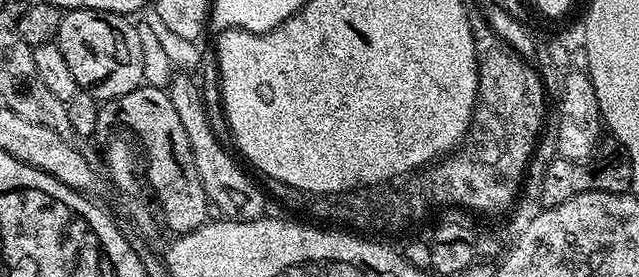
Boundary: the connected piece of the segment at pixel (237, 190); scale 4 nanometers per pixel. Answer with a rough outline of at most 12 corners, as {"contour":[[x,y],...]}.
{"contour":[[210,119],[181,123],[208,202],[229,221],[264,216],[264,190]]}

